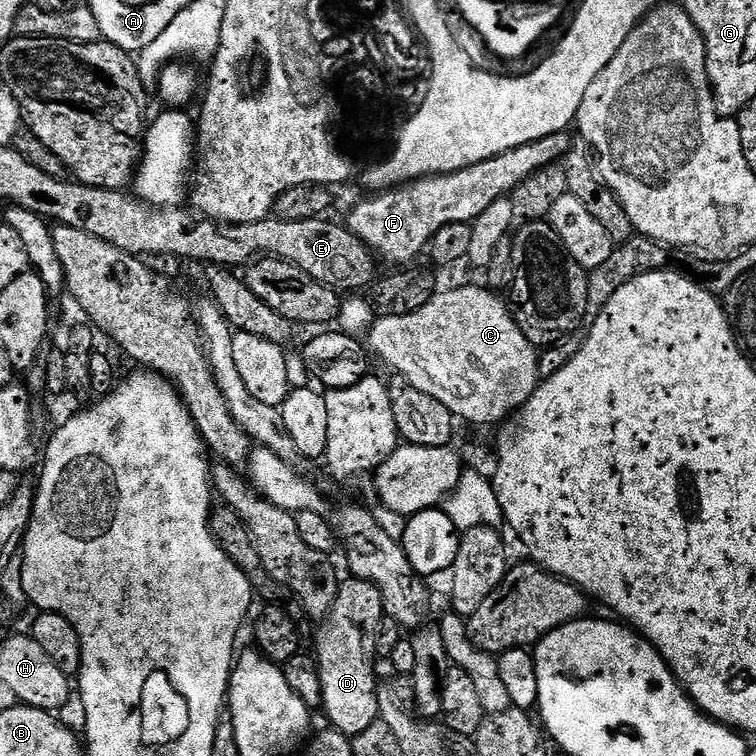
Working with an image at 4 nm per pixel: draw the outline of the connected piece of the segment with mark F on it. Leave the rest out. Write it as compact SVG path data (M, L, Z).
M567 131L555 132L546 138L538 138L534 142L526 142L526 146L518 146L514 150L506 150L486 162L478 162L469 168L463 168L457 172L444 172L440 176L425 176L413 180L403 186L397 186L391 190L381 191L373 200L364 200L346 219L347 228L356 235L360 241L371 250L381 261L389 260L392 266L408 266L420 251L429 247L430 241L442 226L450 226L454 222L471 224L496 200L505 199L516 187L530 178L539 168L545 168L551 164L560 164L570 147L569 133Z

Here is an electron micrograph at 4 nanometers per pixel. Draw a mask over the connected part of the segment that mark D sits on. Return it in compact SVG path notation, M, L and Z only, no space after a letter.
M355 578L345 579L340 585L336 601L328 611L327 616L319 621L316 632L316 665L320 668L322 678L322 696L324 703L322 712L328 715L328 720L333 729L341 732L343 736L353 737L362 734L376 720L380 719L380 707L378 706L378 683L376 684L376 672L372 667L378 662L376 652L376 637L380 631L380 624L385 618L384 603L378 586L374 586L365 580Z

